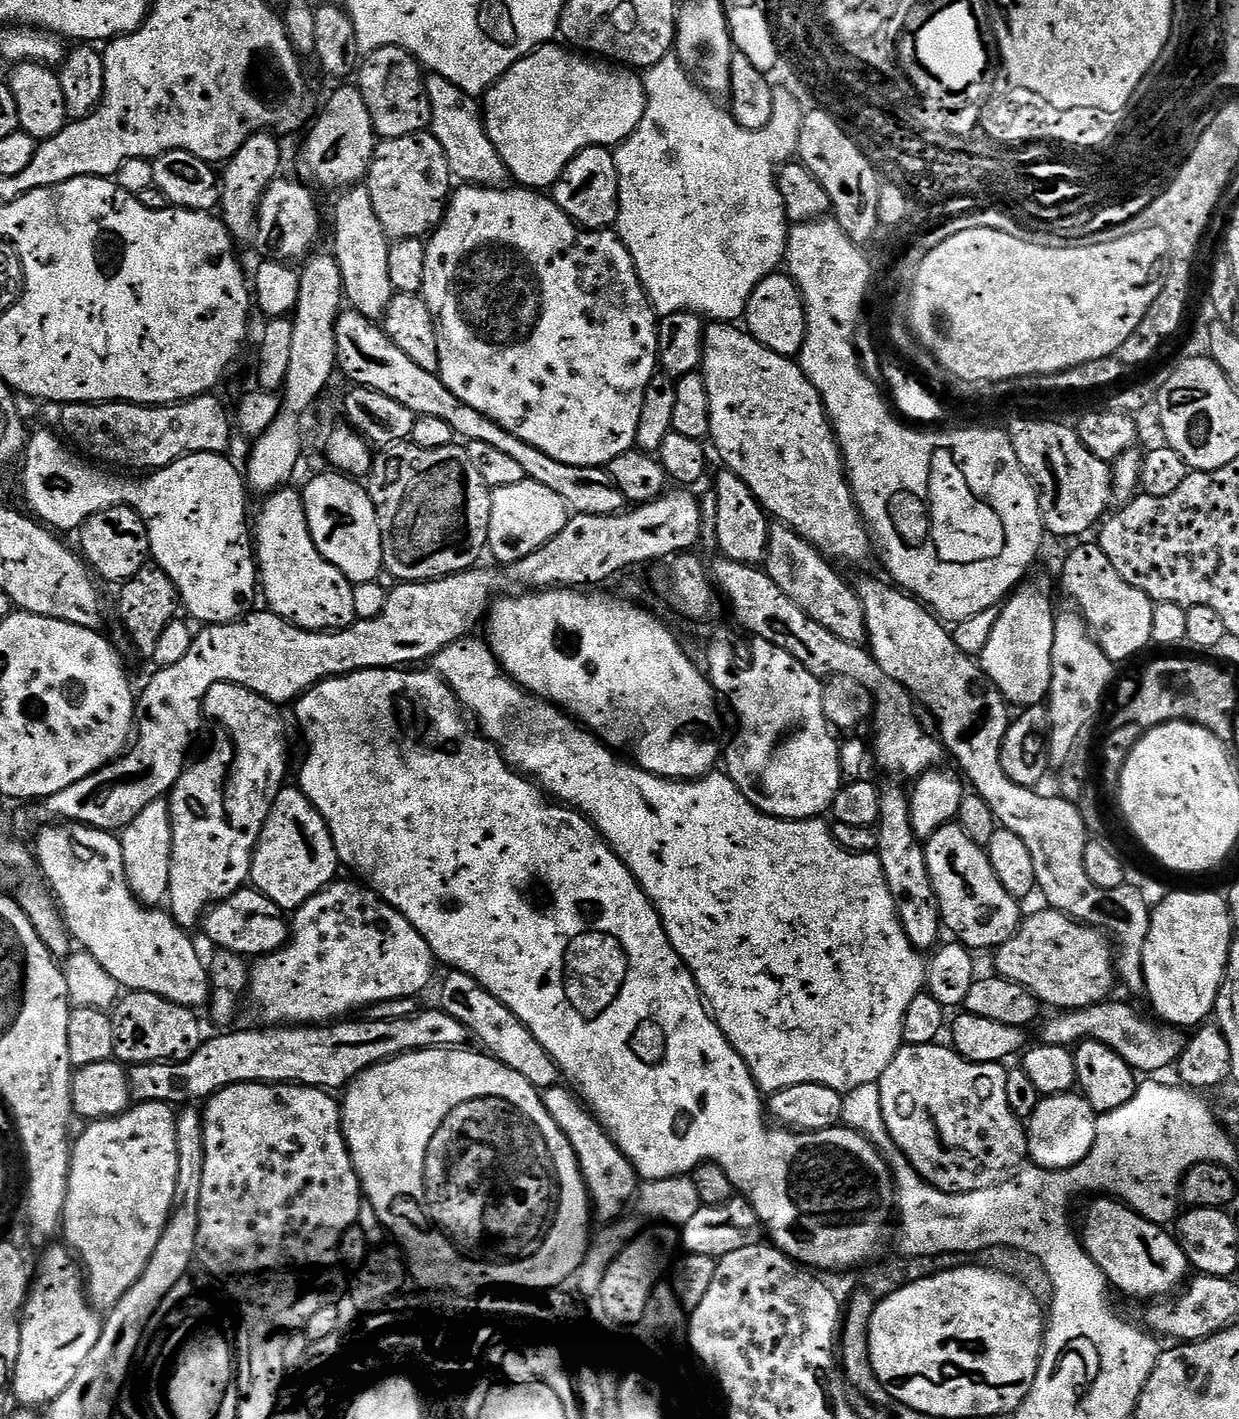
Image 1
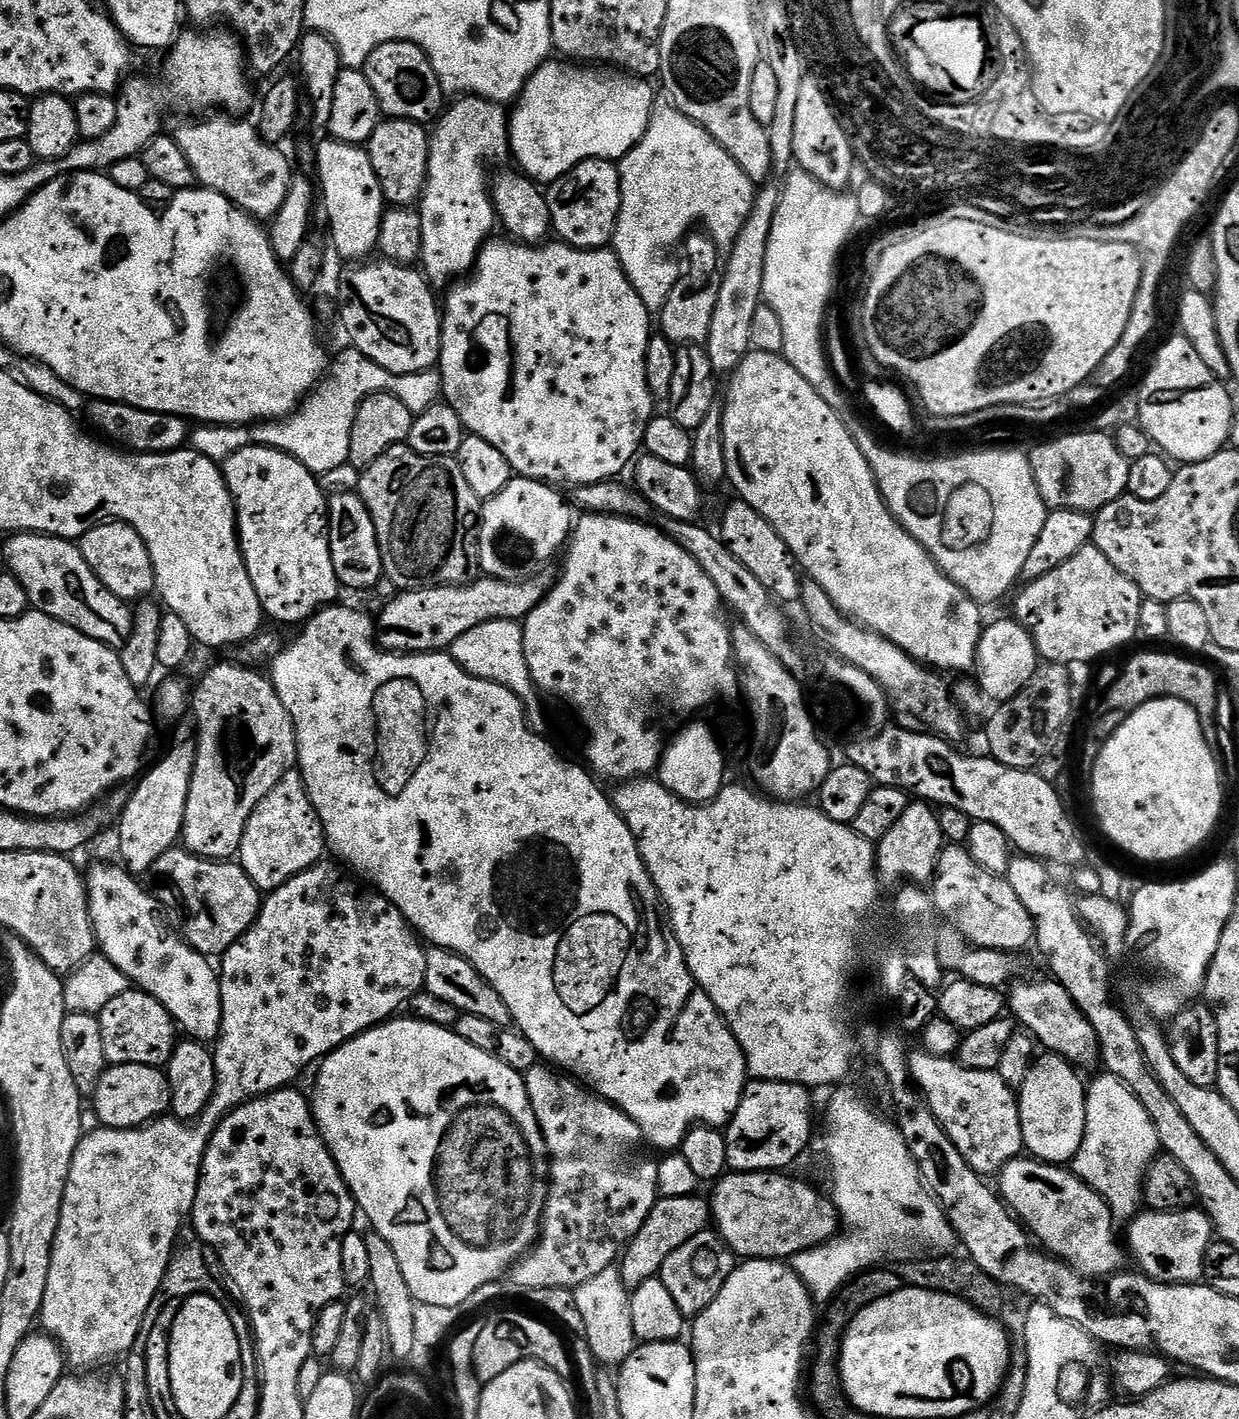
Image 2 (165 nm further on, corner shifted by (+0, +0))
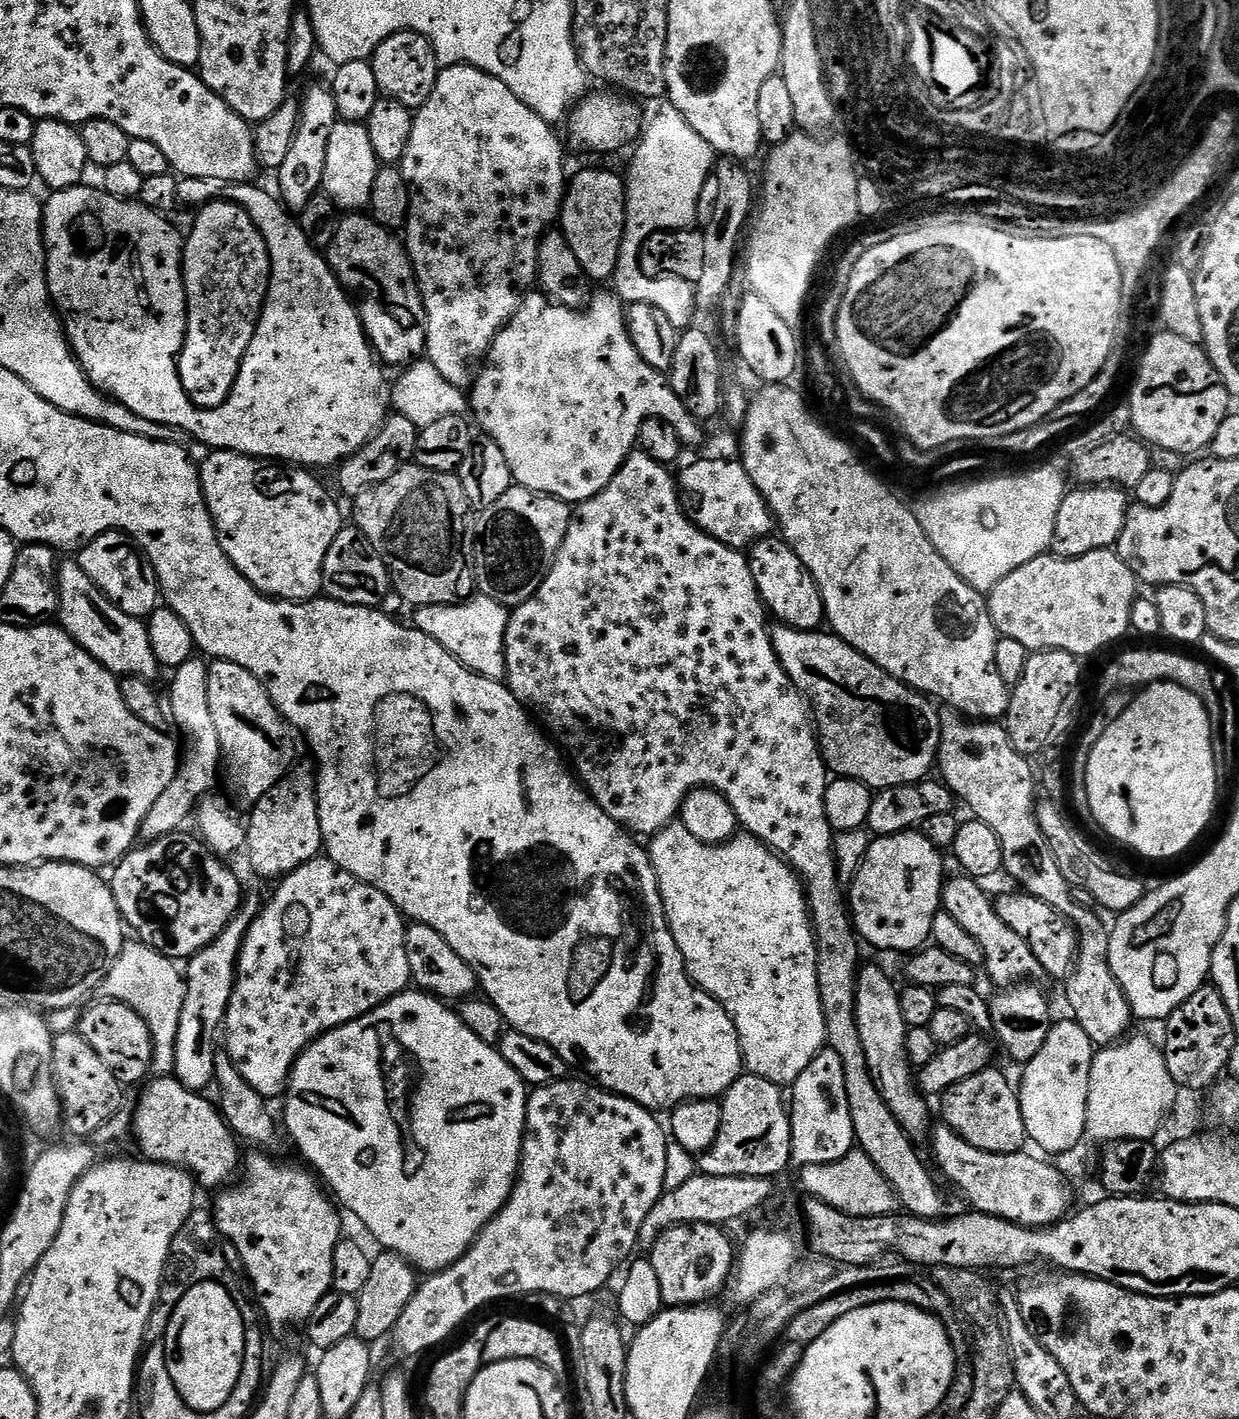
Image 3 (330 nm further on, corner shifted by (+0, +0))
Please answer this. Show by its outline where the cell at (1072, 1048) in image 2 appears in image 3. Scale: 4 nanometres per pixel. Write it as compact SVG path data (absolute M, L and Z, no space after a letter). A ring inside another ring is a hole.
M956 874L944 885L942 908L950 914L950 918L954 918L954 922L958 922L958 926L962 926L962 930L966 930L966 934L970 934L970 938L974 938L974 942L978 942L984 955L983 971L988 971L997 989L1007 990L1019 985L1023 976L1041 975L1042 969L1030 946L1026 946L1026 938L1014 934L1010 926L998 918L993 897L988 897L984 887L981 881L967 874Z

